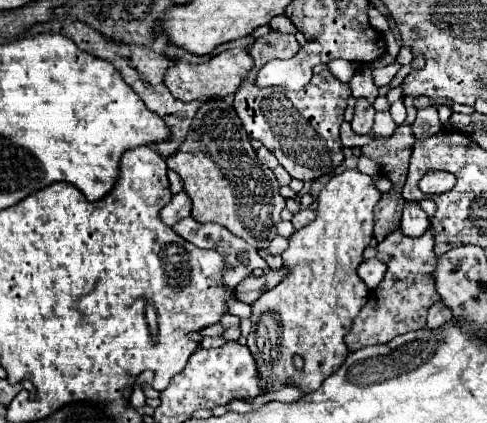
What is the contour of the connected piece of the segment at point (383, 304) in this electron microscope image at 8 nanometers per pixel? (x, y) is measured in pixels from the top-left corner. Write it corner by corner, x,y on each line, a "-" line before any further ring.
427,230
421,238
409,238
401,232
393,232
383,242
379,242
376,257
387,265
387,271
383,282
371,292
367,304
357,314
353,328
345,338
351,352
373,344
385,344
395,336
425,328
427,308
441,300
437,296
433,278
436,268
434,244
431,230

